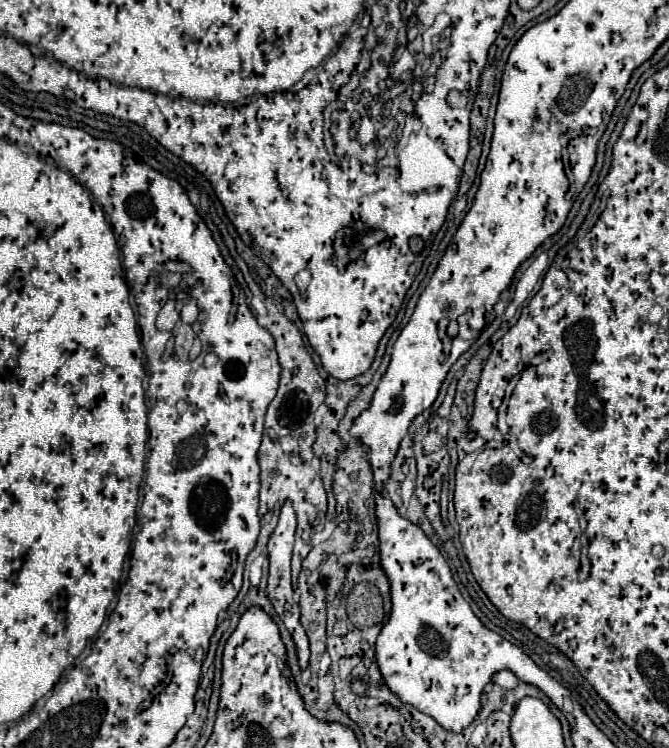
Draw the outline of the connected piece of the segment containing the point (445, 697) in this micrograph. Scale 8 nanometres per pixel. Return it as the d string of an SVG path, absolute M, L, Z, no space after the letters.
M377 498L377 522L379 522L379 550L381 550L381 566L391 582L391 602L393 610L389 614L389 622L383 626L377 636L377 664L383 680L389 690L397 694L403 702L415 706L423 714L431 716L449 732L463 732L469 724L475 722L481 710L481 694L485 686L491 682L493 674L499 670L511 670L519 680L537 686L541 692L549 696L551 702L563 702L567 690L553 680L547 670L539 668L521 648L507 642L499 634L491 632L483 626L483 622L473 614L471 606L465 602L459 592L447 560L441 556L437 546L425 536L425 532L411 524L407 518L397 514L397 508L387 498Z

